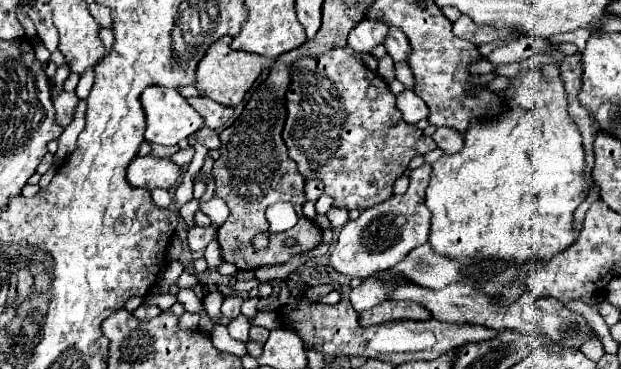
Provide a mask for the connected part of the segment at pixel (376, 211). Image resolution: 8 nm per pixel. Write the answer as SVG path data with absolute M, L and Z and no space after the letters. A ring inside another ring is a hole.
M422 164L410 172L410 186L406 194L392 196L378 206L364 210L356 220L346 222L340 230L340 238L330 254L330 266L350 278L368 278L380 270L390 270L412 248L428 242L430 234L430 210L424 204L426 186L430 182L432 168Z

